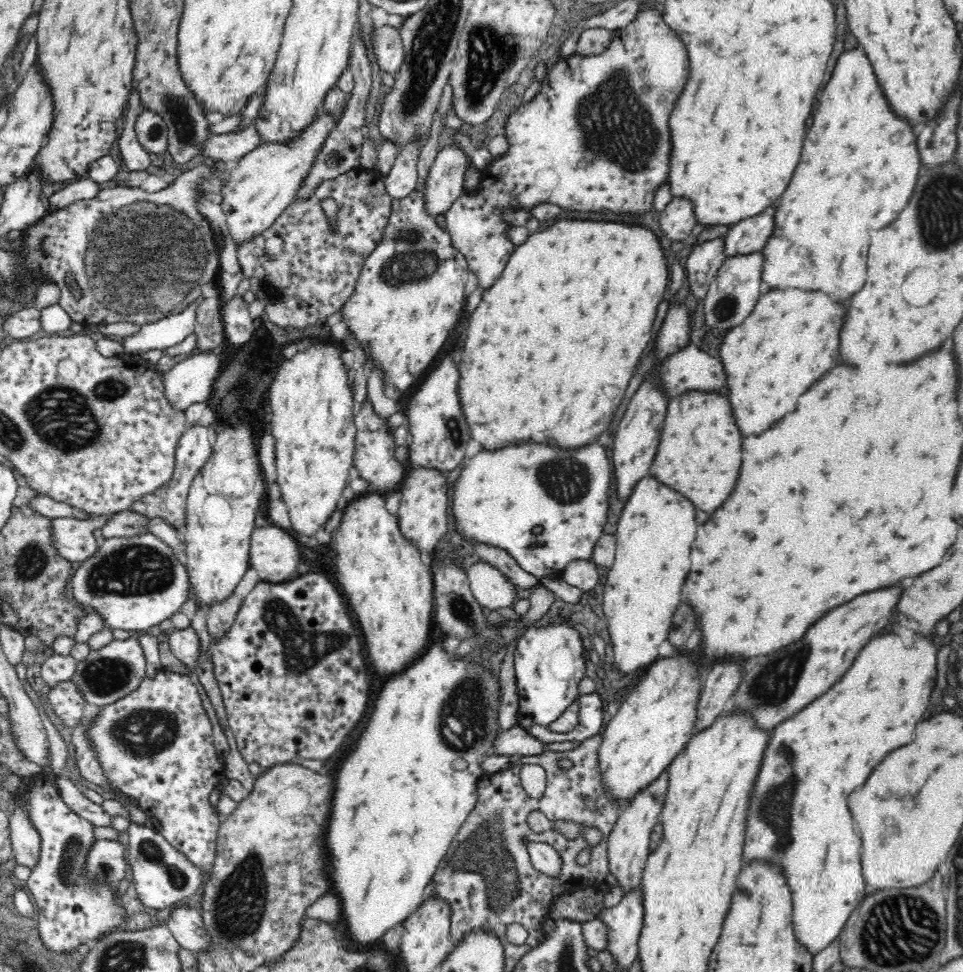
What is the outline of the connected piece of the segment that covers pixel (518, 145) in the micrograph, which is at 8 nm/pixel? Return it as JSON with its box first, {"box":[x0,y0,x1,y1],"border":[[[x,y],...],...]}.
{"box":[445,3,689,288],"border":[[[654,3],[646,4],[645,10],[628,23],[628,26],[613,31],[610,46],[600,55],[582,56],[578,54],[562,58],[547,69],[545,77],[541,80],[541,88],[530,102],[521,103],[516,111],[511,113],[505,123],[505,137],[508,139],[508,150],[503,158],[493,158],[485,171],[475,193],[463,194],[445,214],[446,231],[450,233],[454,249],[463,253],[468,262],[468,270],[476,274],[478,284],[482,288],[490,288],[500,276],[508,262],[508,258],[514,252],[514,244],[507,236],[509,225],[504,222],[502,212],[504,210],[532,210],[538,204],[556,204],[564,210],[584,210],[584,212],[614,212],[614,214],[628,214],[638,216],[652,210],[656,188],[660,188],[668,180],[669,162],[671,159],[671,134],[669,133],[670,113],[677,96],[684,88],[689,75],[689,56],[685,44],[680,37],[666,24],[662,15],[654,8]]]}

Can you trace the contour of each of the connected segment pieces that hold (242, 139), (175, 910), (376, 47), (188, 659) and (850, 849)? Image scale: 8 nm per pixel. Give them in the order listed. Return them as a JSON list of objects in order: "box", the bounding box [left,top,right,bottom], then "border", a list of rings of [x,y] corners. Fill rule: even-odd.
[{"box":[201,125,264,165],"border":[[[252,125],[237,130],[237,132],[210,134],[203,142],[201,155],[208,162],[221,165],[221,163],[230,162],[230,160],[241,159],[242,156],[247,155],[262,144],[264,142],[261,142],[256,127]]]},{"box":[166,903,210,953],"border":[[[174,903],[170,907],[170,912],[172,913],[166,925],[182,948],[191,950],[193,953],[209,949],[210,937],[202,922],[198,906]]]},{"box":[372,25,405,76],"border":[[[390,25],[374,27],[372,52],[376,56],[379,68],[394,76],[405,57],[399,30]]]},{"box":[163,626,200,682],"border":[[[189,626],[186,629],[171,630],[163,637],[169,643],[172,654],[188,667],[188,676],[192,682],[198,682],[195,670],[200,654],[200,639],[198,639],[196,631]]]},{"box":[743,634,936,955],"border":[[[896,634],[872,638],[838,684],[776,726],[768,740],[752,790],[752,800],[748,802],[743,866],[759,860],[781,868],[791,892],[791,919],[796,940],[813,955],[839,938],[852,911],[868,894],[862,876],[861,837],[854,830],[854,818],[848,810],[846,798],[866,782],[874,766],[880,764],[888,752],[912,742],[916,724],[928,708],[934,682],[936,646],[930,638],[914,638],[910,648],[904,648]]]}]

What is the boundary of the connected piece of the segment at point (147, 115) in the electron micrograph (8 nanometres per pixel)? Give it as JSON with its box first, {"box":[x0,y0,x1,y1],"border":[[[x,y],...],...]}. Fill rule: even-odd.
{"box":[135,110,168,155],"border":[[[144,110],[135,122],[135,133],[138,142],[150,154],[157,155],[167,150],[168,129],[159,114]]]}

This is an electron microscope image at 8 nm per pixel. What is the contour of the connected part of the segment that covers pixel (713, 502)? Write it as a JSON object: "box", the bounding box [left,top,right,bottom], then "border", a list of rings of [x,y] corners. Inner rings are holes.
{"box":[650,392,742,510],"border":[[[684,392],[682,396],[674,396],[667,404],[664,432],[660,436],[660,448],[656,452],[656,460],[650,468],[650,476],[656,476],[658,482],[674,488],[682,496],[686,496],[698,510],[716,510],[734,490],[738,472],[740,472],[740,450],[742,436],[736,428],[728,398],[714,392]]]}

